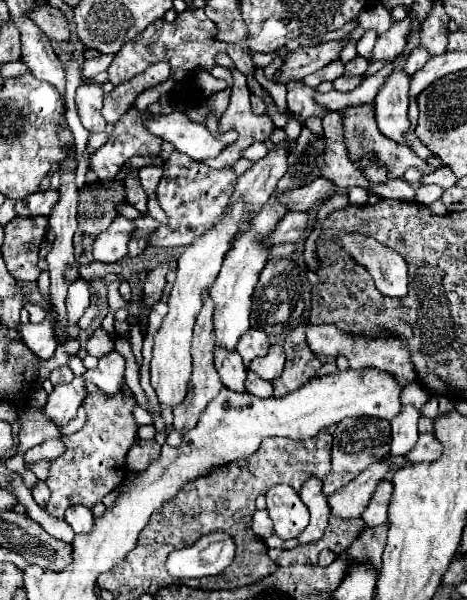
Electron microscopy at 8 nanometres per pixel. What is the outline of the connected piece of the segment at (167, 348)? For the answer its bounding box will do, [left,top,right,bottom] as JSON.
[151,201,243,407]

